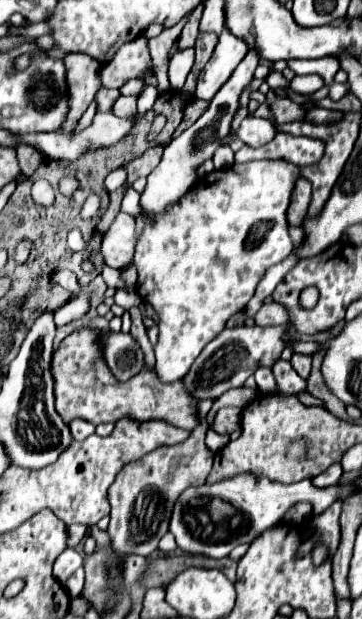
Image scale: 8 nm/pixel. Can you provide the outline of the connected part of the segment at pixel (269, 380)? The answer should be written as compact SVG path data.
M260 367L254 373L255 381L257 384L258 391L262 394L280 394L277 388L277 384L271 368L269 367Z

